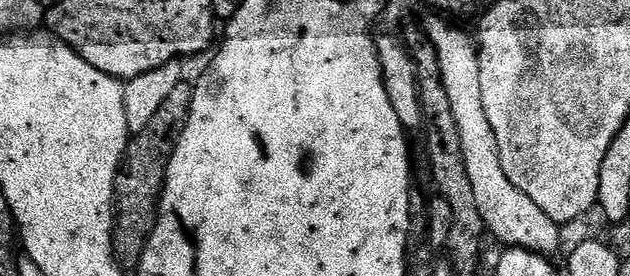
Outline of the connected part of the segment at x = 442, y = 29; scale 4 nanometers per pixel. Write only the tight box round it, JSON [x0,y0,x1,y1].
[424,16,560,256]

